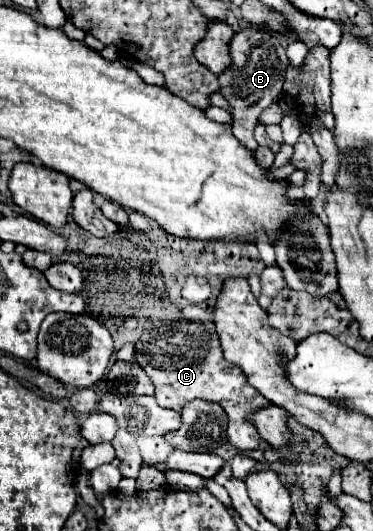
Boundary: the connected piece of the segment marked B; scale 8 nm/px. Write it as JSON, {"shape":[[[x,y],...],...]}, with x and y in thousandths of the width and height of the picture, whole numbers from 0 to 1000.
{"shape":[[[657,51],[635,58],[614,81],[614,104],[619,122],[587,141],[587,171],[614,194],[614,209],[625,217],[625,254],[646,262],[657,277],[689,281],[689,266],[678,262],[678,239],[700,209],[727,194],[748,190],[775,111],[748,73],[732,62],[710,62],[689,51]]]}

